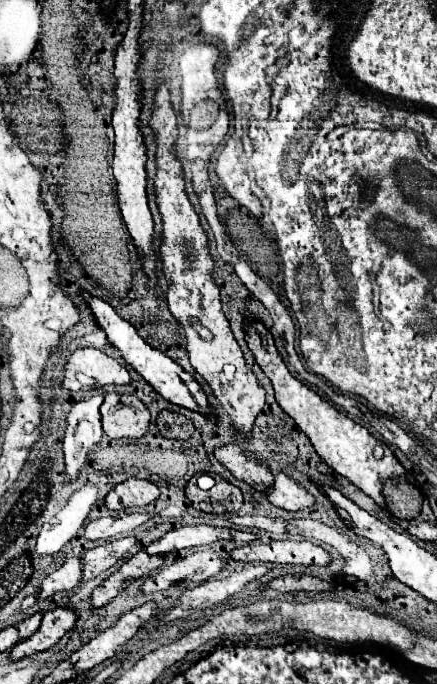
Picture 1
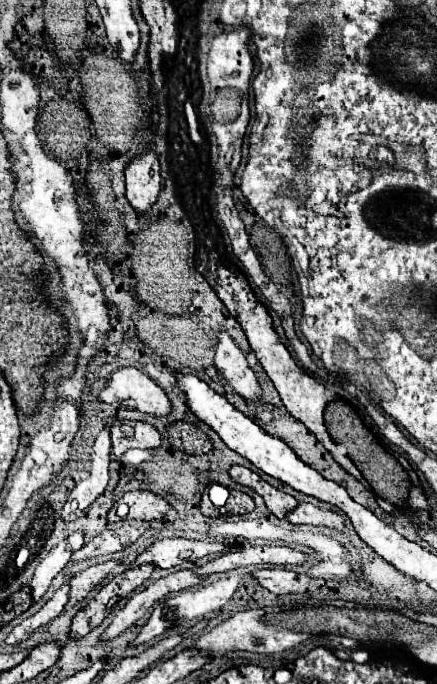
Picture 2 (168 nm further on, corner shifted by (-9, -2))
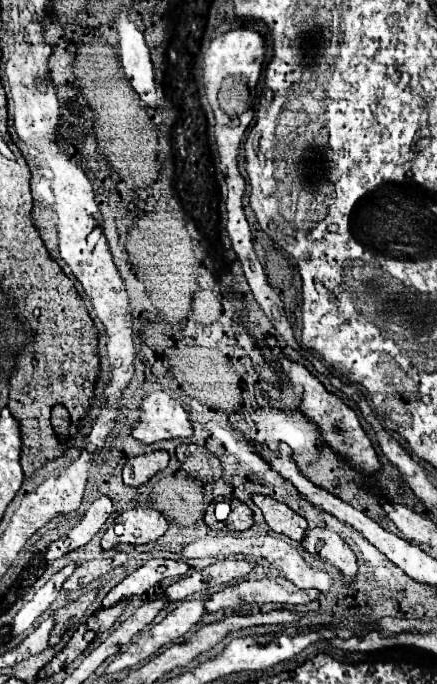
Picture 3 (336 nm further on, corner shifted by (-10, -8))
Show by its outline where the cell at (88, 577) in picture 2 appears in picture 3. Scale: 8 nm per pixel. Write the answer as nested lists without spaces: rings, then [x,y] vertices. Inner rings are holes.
[[[97,588],[87,590],[87,592],[83,592],[77,600],[67,602],[67,606],[55,610],[55,614],[53,614],[53,616],[55,616],[55,628],[51,630],[49,646],[55,646],[55,644],[59,644],[59,648],[65,646],[67,640],[61,640],[61,636],[63,636],[67,630],[71,630],[75,624],[79,624],[79,620],[83,618],[85,610],[95,602],[97,594],[99,594]]]

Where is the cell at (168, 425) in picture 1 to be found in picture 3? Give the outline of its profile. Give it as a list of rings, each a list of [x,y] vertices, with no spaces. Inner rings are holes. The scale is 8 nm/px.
[[[183,438],[185,442],[175,446],[175,456],[181,464],[181,468],[203,480],[203,482],[213,482],[217,478],[221,478],[221,464],[219,458],[215,454],[211,454],[203,444],[197,442],[189,442],[187,438]]]

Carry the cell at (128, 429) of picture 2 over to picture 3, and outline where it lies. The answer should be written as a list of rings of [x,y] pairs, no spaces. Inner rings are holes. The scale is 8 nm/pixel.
[[[165,450],[133,456],[123,466],[123,482],[129,486],[145,484],[149,478],[153,478],[167,464],[169,464],[169,454]]]

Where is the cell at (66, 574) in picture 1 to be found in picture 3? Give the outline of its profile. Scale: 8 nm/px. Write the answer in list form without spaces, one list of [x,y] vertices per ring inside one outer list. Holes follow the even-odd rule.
[[[49,616],[49,618],[45,618],[35,630],[31,630],[25,638],[23,638],[23,642],[19,644],[19,652],[21,654],[37,654],[37,652],[41,652],[41,650],[45,650],[47,648],[47,644],[49,644],[49,632],[53,630],[53,616]]]

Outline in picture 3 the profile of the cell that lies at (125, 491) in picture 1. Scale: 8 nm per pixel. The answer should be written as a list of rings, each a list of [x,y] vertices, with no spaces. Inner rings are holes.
[[[153,508],[127,510],[117,518],[117,522],[125,526],[125,532],[117,538],[117,542],[129,542],[129,544],[155,542],[169,528],[169,522],[163,518],[163,514],[155,512]]]

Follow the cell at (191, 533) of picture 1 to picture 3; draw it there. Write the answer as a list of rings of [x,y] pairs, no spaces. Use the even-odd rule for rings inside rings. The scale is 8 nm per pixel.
[[[153,558],[153,560],[145,562],[141,568],[137,568],[135,572],[131,572],[115,588],[111,588],[109,594],[103,598],[103,606],[113,606],[121,598],[129,598],[131,600],[133,596],[139,596],[139,594],[147,592],[149,588],[153,588],[163,578],[183,576],[187,570],[189,570],[187,562],[169,560],[169,558],[167,560],[165,558]]]

